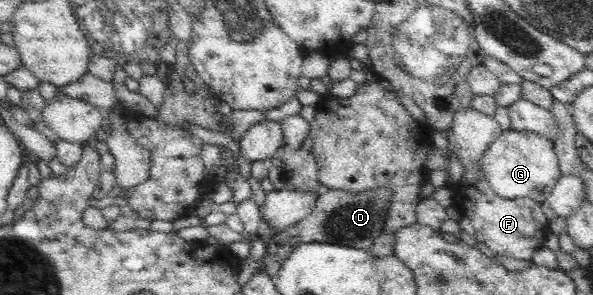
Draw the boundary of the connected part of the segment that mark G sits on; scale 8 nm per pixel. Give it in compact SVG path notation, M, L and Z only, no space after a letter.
M511 128L503 130L484 150L476 167L494 193L508 200L527 197L543 203L561 177L552 142L534 133L518 132Z

